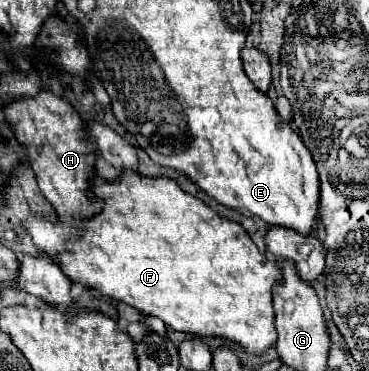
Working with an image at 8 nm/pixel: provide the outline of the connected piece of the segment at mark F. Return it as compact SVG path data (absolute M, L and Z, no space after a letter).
M124 169L112 183L94 173L92 193L104 201L100 213L92 219L74 223L52 221L46 217L26 217L22 227L32 243L50 259L60 263L70 281L94 289L114 301L128 303L146 315L160 317L176 331L196 337L226 337L240 343L248 353L264 353L276 341L272 285L280 281L280 267L258 251L242 225L220 217L198 197L184 193L174 179L144 177Z

